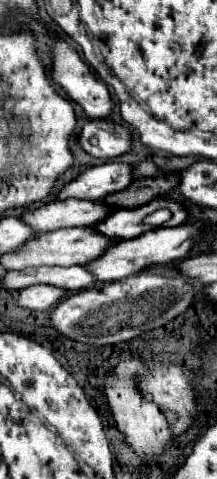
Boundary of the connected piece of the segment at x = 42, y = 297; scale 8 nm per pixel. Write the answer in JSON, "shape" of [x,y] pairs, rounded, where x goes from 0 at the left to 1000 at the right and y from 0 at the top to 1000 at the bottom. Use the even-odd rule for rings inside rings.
{"shape":[[[143,595],[97,608],[78,637],[143,645],[143,649],[226,649],[244,645],[290,620],[309,616],[300,603],[244,595]]]}

